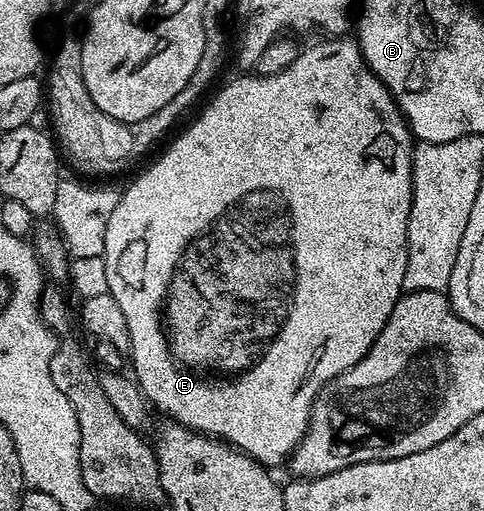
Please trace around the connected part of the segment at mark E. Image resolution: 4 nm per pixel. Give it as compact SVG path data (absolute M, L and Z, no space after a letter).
M334 35L329 39L318 39L315 45L310 45L301 50L292 64L284 67L276 75L259 77L257 75L238 75L235 81L230 81L210 102L206 105L206 110L171 143L166 149L163 157L158 157L126 190L122 189L119 202L116 203L115 210L112 211L111 218L107 221L107 230L104 231L104 249L101 257L106 260L106 270L108 271L108 287L112 299L120 303L120 311L124 311L124 319L128 323L128 335L130 336L130 348L128 357L134 360L134 371L132 377L142 390L143 396L155 410L159 409L162 413L167 413L171 422L187 425L189 429L196 433L204 433L207 437L217 437L219 441L227 441L229 445L235 445L244 453L249 453L255 457L260 464L267 467L275 467L287 460L295 446L302 441L303 434L309 428L310 410L314 406L314 394L322 388L328 381L334 381L341 373L348 371L356 363L368 355L372 343L376 343L376 335L384 331L388 319L394 310L394 304L402 296L404 290L404 271L408 267L408 215L412 207L412 159L414 158L414 145L412 144L412 134L409 125L406 124L402 112L399 111L397 103L392 94L386 90L384 83L370 68L362 58L362 52L357 40L351 39L346 35Z

